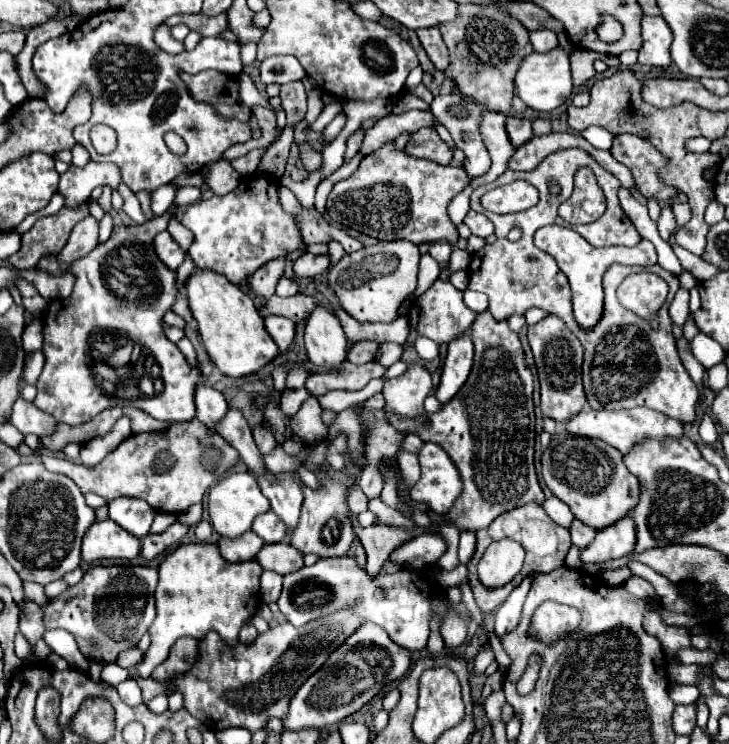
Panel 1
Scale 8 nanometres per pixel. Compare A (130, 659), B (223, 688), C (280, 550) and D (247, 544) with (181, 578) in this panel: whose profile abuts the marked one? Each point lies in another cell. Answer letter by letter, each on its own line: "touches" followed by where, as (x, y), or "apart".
A: touches (137, 661)
B: touches (220, 638)
C: touches (259, 564)
D: touches (231, 561)

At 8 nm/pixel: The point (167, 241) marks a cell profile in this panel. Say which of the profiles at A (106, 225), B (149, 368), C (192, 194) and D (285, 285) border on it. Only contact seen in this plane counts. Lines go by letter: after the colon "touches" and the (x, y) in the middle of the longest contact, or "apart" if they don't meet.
A: apart
B: touches (156, 252)
C: apart
D: apart

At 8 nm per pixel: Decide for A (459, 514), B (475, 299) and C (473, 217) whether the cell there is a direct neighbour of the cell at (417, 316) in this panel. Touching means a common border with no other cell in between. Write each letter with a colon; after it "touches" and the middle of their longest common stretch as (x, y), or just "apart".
A: touches (472, 323)
B: touches (466, 304)
C: apart

